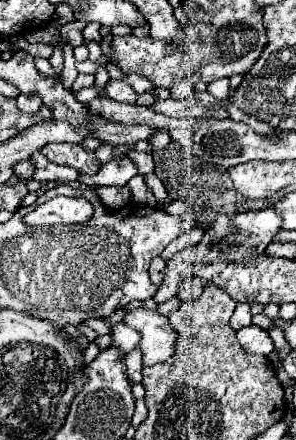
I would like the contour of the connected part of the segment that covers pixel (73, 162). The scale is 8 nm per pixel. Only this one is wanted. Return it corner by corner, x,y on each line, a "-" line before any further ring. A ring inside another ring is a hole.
46,144
40,152
54,164
64,164
76,168
80,174
94,176
98,174
102,162
96,160
94,152
84,150
82,144

